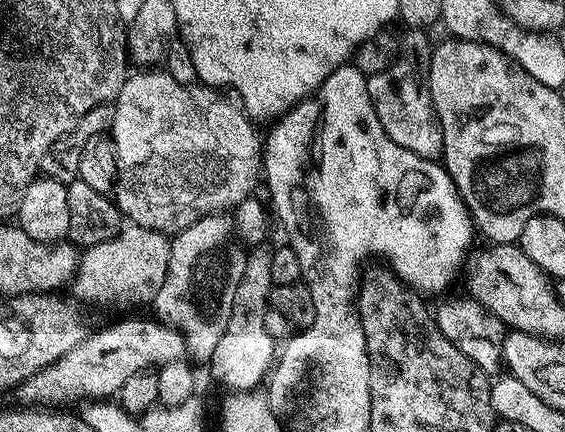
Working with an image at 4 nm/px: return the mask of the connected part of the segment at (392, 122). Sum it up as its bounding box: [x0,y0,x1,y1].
[367,28,443,161]

